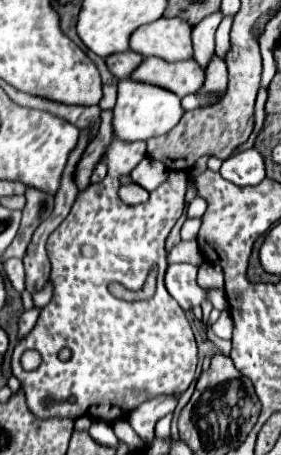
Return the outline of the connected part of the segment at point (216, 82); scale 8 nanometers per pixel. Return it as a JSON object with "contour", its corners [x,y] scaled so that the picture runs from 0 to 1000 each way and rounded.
{"contour":[[[762,125],[733,152],[733,178],[712,191],[705,209],[776,209],[790,213],[804,200],[804,182],[811,182],[811,165],[804,165],[804,138],[776,125]]]}

